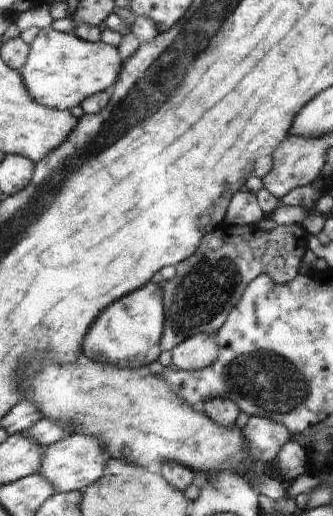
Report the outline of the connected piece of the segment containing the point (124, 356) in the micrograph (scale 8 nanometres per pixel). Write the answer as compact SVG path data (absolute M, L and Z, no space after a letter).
M149 282L149 287L141 287L141 291L133 291L133 295L125 295L121 303L113 303L101 319L97 319L97 327L89 331L83 341L81 353L91 360L110 363L117 367L139 369L153 363L162 349L159 341L163 335L165 311L163 311L163 286L165 282Z

